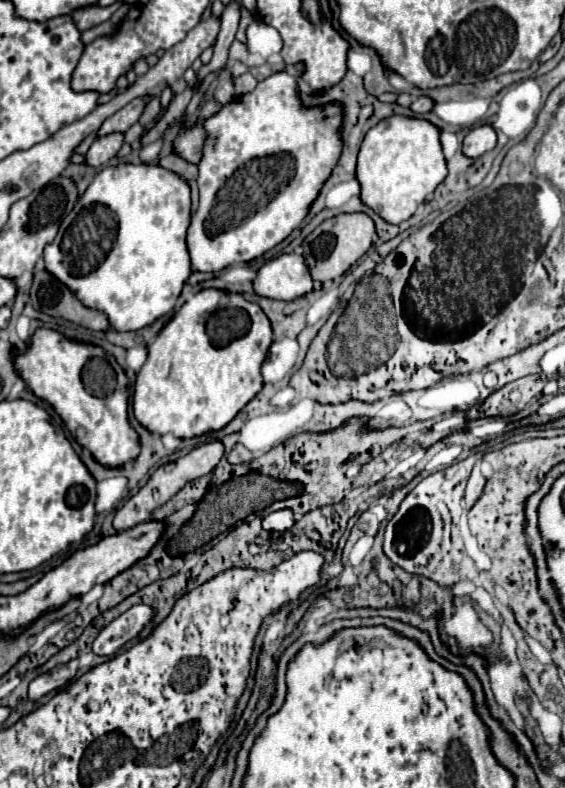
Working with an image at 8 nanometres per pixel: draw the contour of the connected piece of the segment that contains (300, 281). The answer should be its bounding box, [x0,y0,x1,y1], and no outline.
[253,254,313,300]

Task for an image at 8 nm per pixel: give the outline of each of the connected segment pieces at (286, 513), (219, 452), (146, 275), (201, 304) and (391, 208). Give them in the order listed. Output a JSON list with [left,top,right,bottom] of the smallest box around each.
[[261,510,293,530],[113,440,223,532],[45,164,193,330],[133,290,271,438],[357,114,447,224]]

